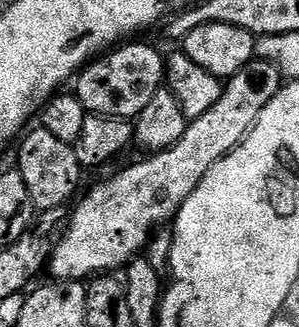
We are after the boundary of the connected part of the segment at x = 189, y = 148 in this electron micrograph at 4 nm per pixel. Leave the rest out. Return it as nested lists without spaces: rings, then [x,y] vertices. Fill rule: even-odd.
[[[261,60],[251,62],[236,76],[228,79],[220,100],[216,100],[216,104],[212,104],[212,108],[208,108],[204,116],[193,119],[187,125],[184,136],[180,136],[180,140],[176,140],[176,144],[172,144],[170,150],[151,153],[143,157],[146,158],[143,162],[124,167],[119,174],[112,175],[107,182],[92,187],[86,195],[83,193],[77,199],[78,207],[68,214],[68,221],[54,243],[54,251],[51,252],[48,263],[48,274],[49,270],[51,274],[49,277],[59,282],[82,282],[95,276],[116,272],[112,270],[121,271],[129,266],[147,249],[155,231],[173,223],[178,217],[184,200],[188,200],[188,196],[196,192],[200,180],[208,176],[212,164],[216,164],[225,154],[231,154],[246,139],[247,132],[256,124],[268,100],[272,100],[272,96],[276,96],[283,85],[282,74],[271,62]]]

